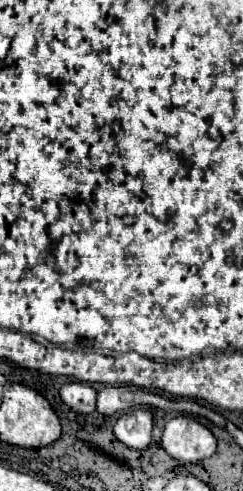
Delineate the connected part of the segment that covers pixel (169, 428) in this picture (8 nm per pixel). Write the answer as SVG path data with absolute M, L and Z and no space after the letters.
M178 416L166 424L162 448L180 462L200 462L216 452L216 438L196 418Z

